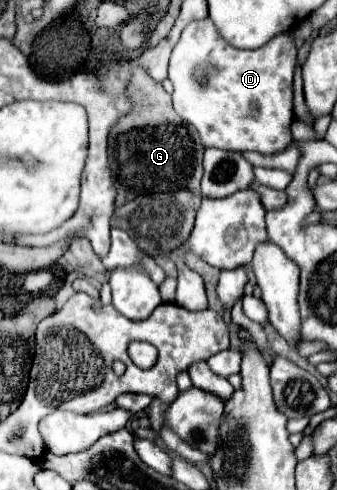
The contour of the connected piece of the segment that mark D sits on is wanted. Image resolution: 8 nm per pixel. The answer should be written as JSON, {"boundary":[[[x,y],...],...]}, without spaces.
{"boundary":[[[210,18],[192,22],[170,56],[174,110],[198,130],[204,148],[278,154],[292,144],[294,68],[296,46],[288,32],[274,36],[262,48],[240,50],[218,34]]]}

